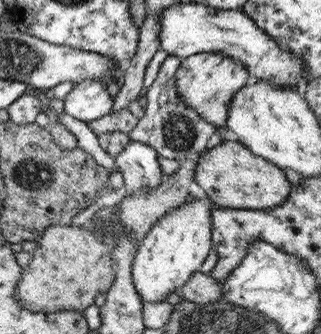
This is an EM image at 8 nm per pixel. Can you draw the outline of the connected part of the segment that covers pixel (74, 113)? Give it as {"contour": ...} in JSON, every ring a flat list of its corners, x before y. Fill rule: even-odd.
{"contour":[[86,79,73,87,62,101,65,114,87,123,109,114,113,98,103,83]]}

